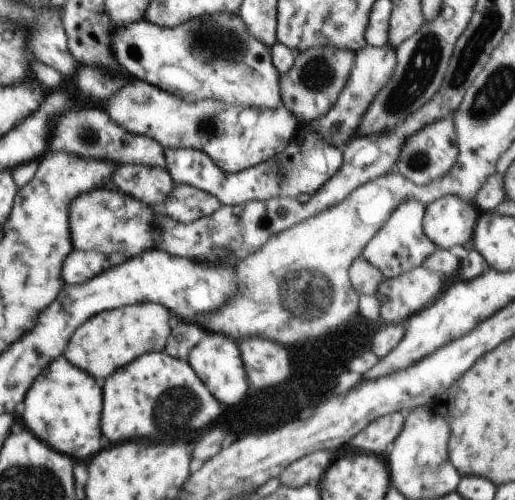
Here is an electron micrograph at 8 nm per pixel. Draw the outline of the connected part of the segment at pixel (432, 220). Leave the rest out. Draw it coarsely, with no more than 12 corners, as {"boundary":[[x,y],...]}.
{"boundary":[[458,196],[425,207],[437,249],[467,246],[480,210]]}

